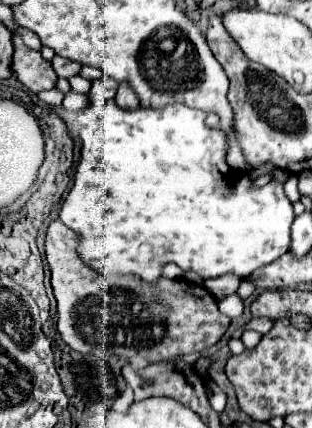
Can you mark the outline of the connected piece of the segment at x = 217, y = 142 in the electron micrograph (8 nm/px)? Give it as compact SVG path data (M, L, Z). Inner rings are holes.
M109 76L93 80L91 90L89 90L89 106L77 114L77 120L79 120L79 126L81 126L79 134L81 134L81 140L83 140L83 148L81 148L81 160L79 160L77 174L75 174L75 184L69 190L67 200L63 202L61 212L59 212L59 220L65 226L69 226L71 230L79 232L79 248L77 250L79 250L79 256L85 264L93 266L103 276L137 274L147 282L155 282L161 276L161 266L165 262L175 262L181 270L189 268L189 270L197 272L203 280L217 278L217 276L227 274L227 272L235 272L241 278L245 278L253 270L277 260L279 256L283 256L289 250L289 242L291 242L289 230L291 230L291 224L295 220L295 214L293 214L291 202L283 194L283 184L269 182L263 188L253 188L251 180L247 176L239 176L239 180L235 180L237 176L233 174L233 170L225 162L227 138L219 128L207 128L203 124L205 116L207 116L205 112L189 108L185 104L169 104L169 106L159 108L159 110L153 110L153 108L123 110L123 108L117 108L117 104L115 104L115 80L111 80Z

